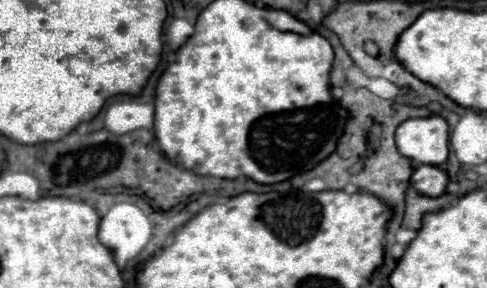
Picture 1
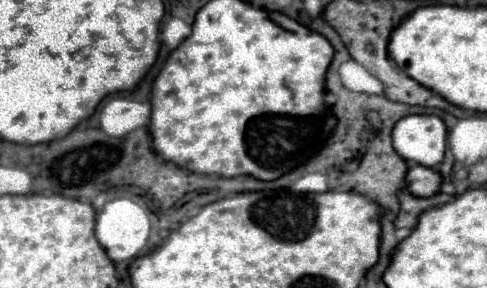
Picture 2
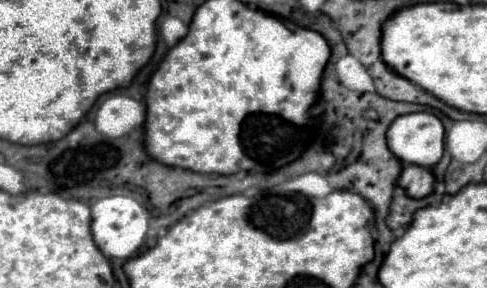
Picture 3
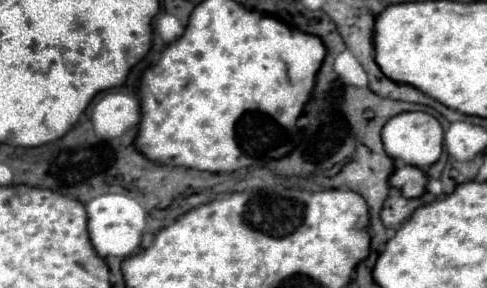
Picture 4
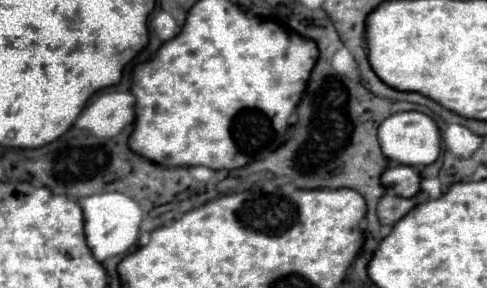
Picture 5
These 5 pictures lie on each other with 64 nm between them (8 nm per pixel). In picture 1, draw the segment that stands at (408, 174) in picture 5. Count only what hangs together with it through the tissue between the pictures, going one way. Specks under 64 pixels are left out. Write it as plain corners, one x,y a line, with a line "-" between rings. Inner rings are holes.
418,166
410,178
410,184
424,196
442,196
448,186
448,174
438,166

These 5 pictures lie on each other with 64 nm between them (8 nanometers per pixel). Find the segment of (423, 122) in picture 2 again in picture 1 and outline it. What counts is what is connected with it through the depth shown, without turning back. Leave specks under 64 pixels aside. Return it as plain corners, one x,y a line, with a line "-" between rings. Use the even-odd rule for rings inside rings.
442,116
412,118
396,130
398,152
416,164
442,166
448,160
448,122

